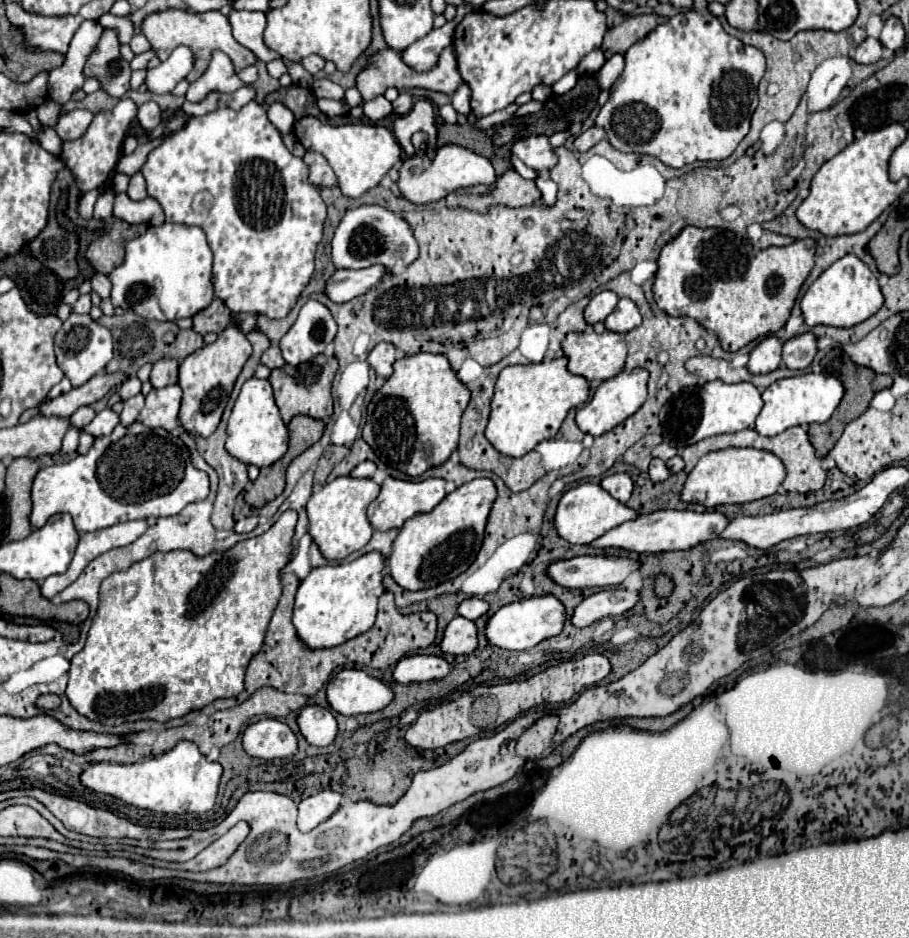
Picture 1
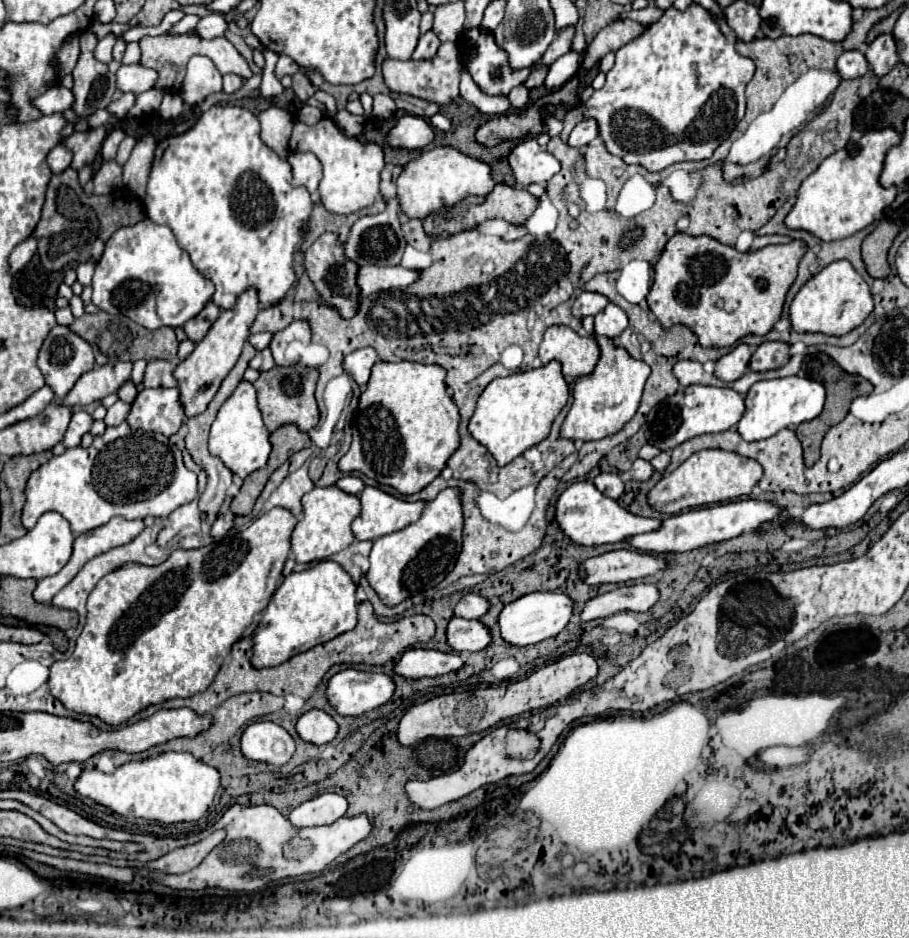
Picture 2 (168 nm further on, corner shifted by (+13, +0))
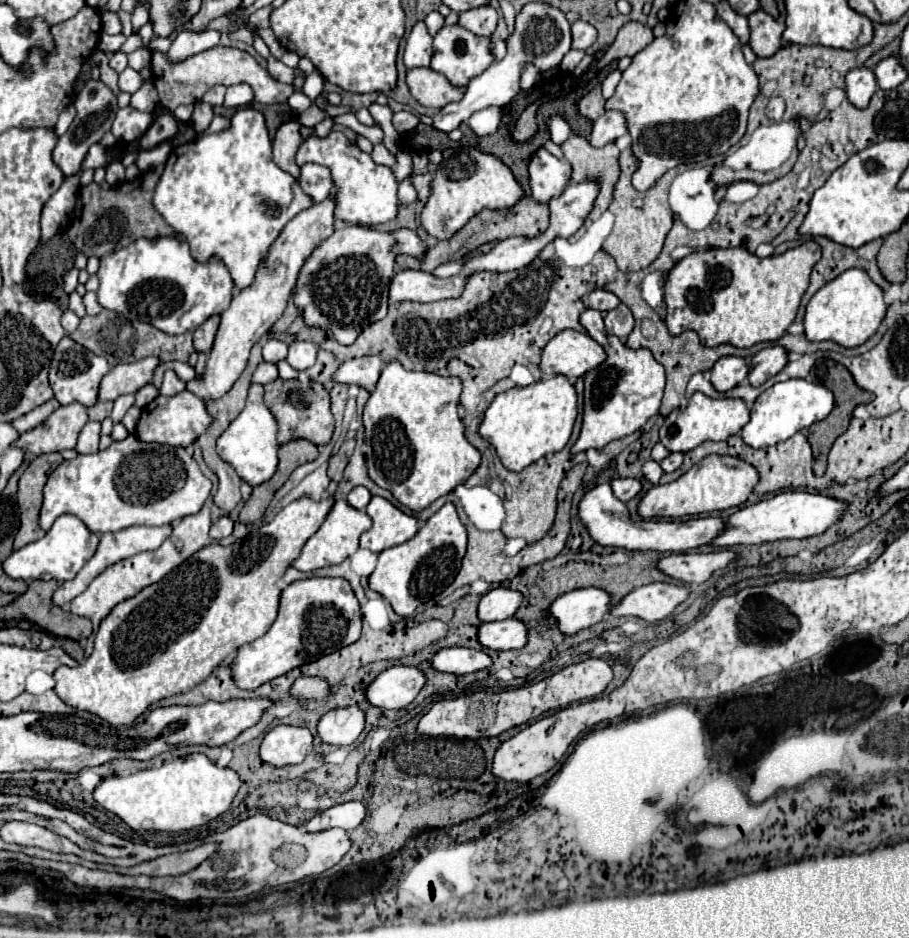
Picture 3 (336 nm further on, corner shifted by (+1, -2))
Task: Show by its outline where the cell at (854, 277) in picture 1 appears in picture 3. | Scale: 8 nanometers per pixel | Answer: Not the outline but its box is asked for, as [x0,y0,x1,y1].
[804,269,886,347]

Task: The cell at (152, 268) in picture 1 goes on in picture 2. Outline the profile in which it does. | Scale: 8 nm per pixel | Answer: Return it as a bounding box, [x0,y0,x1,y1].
[92,219,214,329]

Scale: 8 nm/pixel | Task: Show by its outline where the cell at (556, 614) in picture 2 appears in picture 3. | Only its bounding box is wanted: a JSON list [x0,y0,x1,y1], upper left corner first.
[548,587,610,635]

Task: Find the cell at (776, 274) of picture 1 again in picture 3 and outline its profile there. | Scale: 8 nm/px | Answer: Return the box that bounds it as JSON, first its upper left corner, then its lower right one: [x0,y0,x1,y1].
[666,239,820,347]

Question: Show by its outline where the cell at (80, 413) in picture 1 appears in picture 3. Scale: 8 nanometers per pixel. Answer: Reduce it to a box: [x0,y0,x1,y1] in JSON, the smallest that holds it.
[76,421,100,453]

